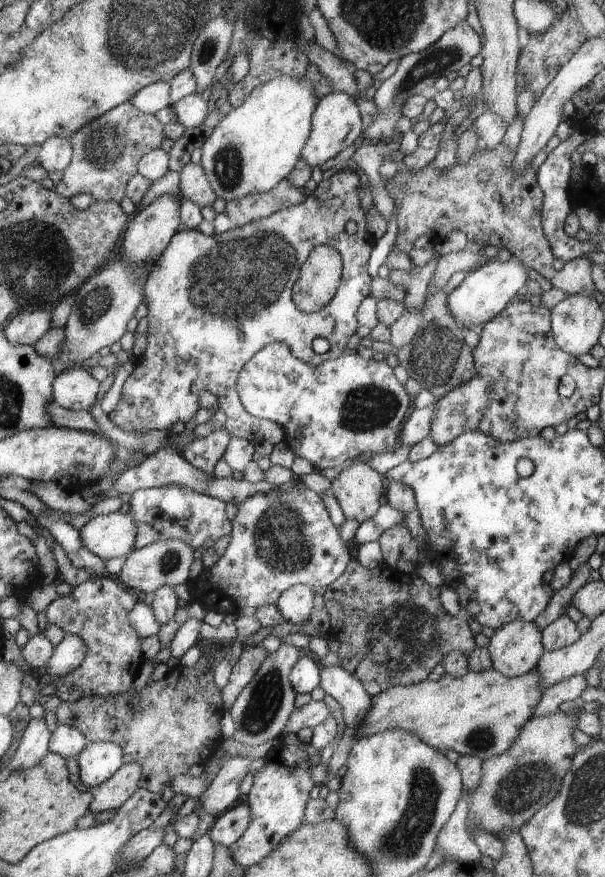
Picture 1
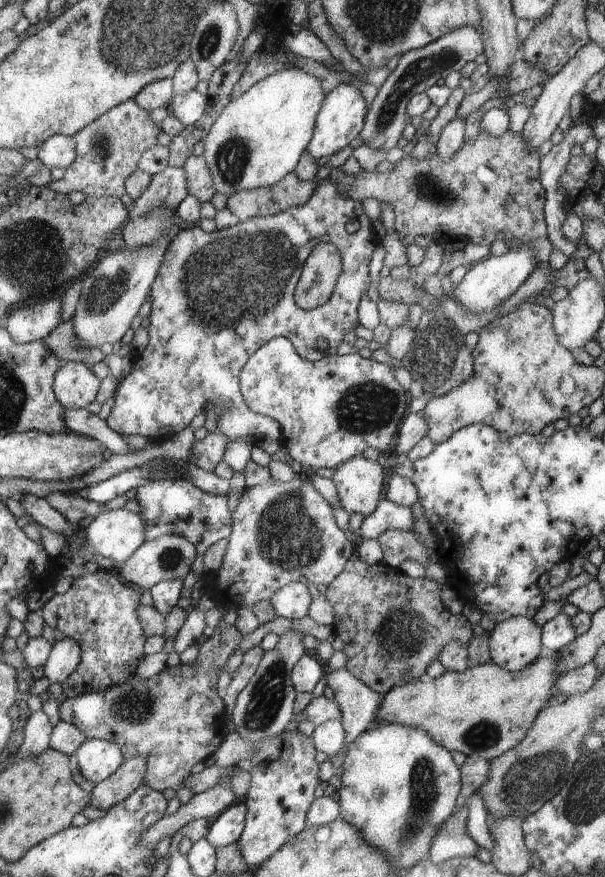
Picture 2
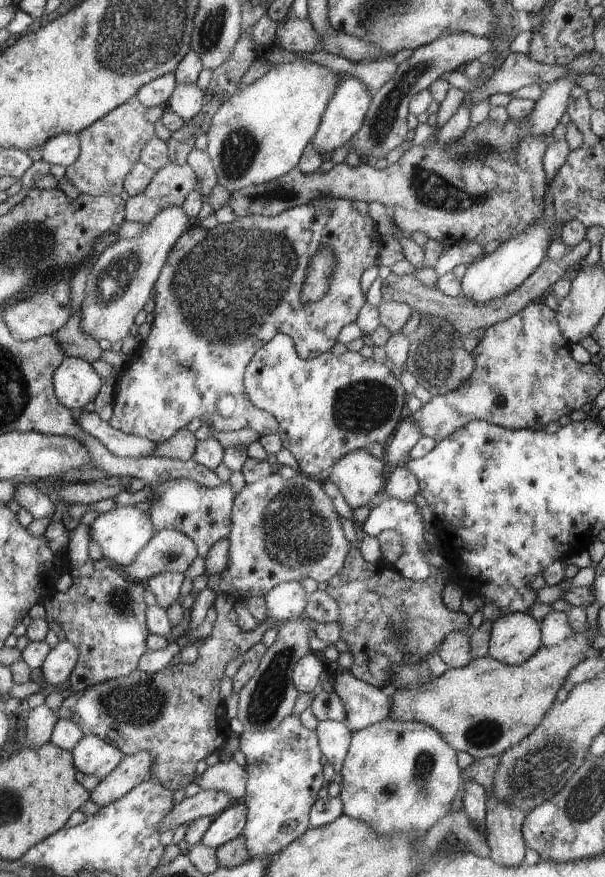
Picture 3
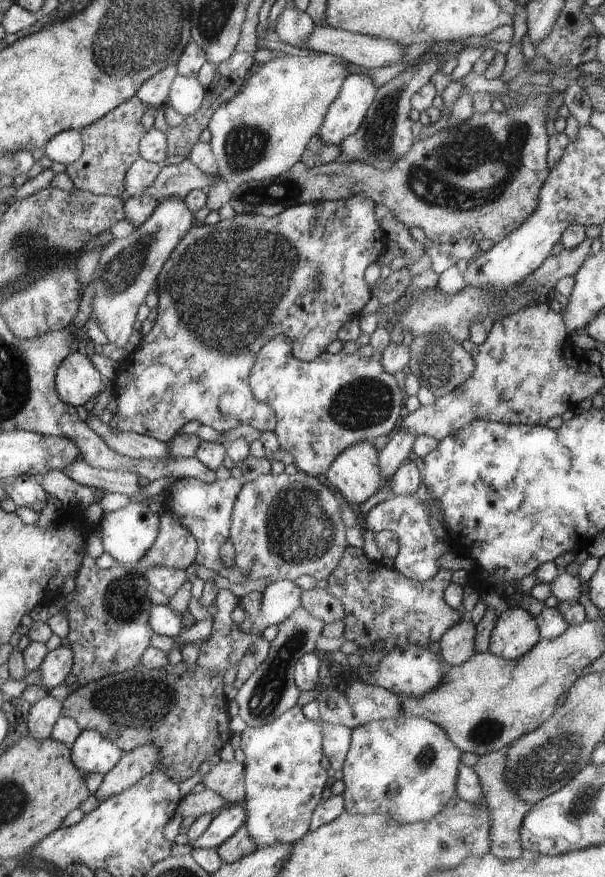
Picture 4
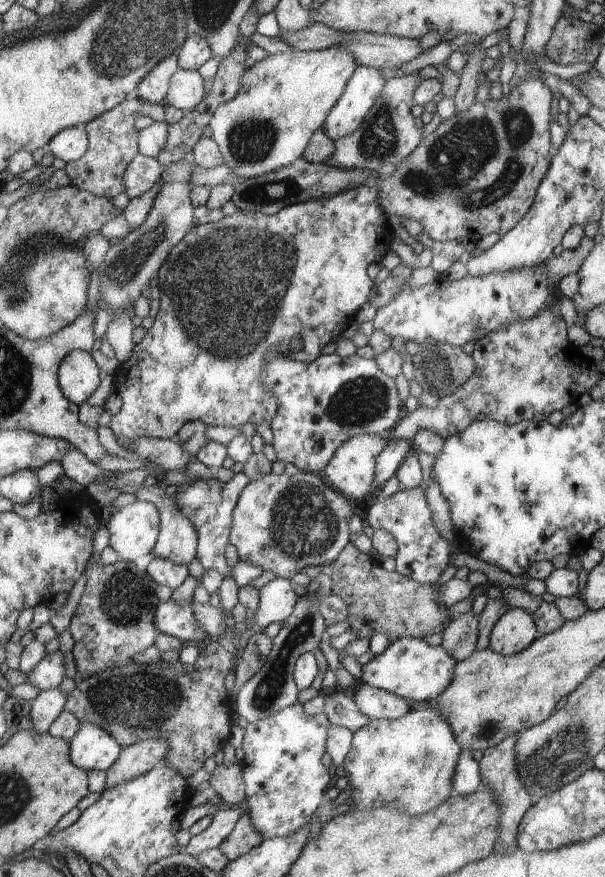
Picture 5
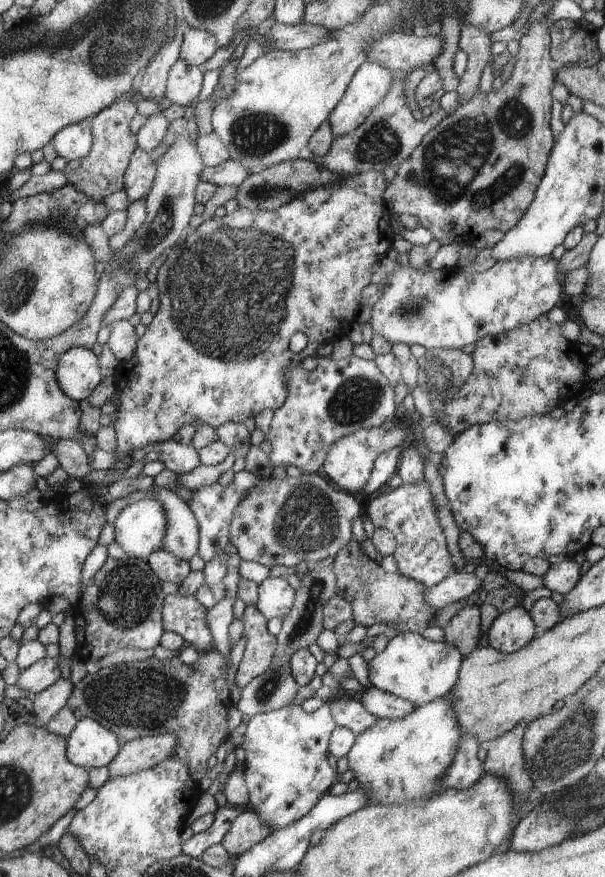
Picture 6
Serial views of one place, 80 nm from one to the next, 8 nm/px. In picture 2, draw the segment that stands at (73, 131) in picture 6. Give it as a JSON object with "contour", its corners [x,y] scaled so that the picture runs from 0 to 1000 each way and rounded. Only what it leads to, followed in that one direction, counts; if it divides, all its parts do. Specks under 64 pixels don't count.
{"contour":[[[86,154],[63,169],[60,178],[79,192],[112,192],[127,180],[127,163],[106,154]]]}

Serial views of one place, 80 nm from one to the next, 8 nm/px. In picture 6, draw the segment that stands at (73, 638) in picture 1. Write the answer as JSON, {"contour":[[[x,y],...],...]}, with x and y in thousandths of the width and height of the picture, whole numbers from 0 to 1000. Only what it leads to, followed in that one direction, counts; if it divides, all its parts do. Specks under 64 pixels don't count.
{"contour":[[[76,748],[35,764],[28,781],[43,789],[60,791],[86,782],[99,772],[98,750]]]}

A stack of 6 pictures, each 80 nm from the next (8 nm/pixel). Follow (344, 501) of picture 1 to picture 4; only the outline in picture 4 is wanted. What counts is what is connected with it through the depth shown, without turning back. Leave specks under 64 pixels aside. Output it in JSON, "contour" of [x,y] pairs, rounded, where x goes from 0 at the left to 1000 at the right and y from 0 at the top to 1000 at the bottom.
{"contour":[[[595,502],[582,506],[552,525],[549,532],[536,545],[557,561],[562,561],[574,574],[588,577],[605,574],[630,560],[631,542],[625,534],[625,517],[615,504]]]}

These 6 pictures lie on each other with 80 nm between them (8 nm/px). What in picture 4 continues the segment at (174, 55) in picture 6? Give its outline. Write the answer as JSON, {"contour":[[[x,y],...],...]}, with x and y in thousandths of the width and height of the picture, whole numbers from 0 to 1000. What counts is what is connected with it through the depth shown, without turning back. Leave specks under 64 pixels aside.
{"contour":[[[281,73],[281,75],[268,78],[266,82],[258,82],[251,89],[241,91],[241,95],[235,96],[225,109],[256,124],[273,122],[276,120],[284,91],[291,87],[291,73]]]}

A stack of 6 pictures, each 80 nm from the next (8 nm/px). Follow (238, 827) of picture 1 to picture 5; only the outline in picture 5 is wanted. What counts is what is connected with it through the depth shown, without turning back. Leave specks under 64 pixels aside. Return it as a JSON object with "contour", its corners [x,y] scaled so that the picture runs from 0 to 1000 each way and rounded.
{"contour":[[[393,919],[362,921],[357,928],[352,929],[347,942],[337,949],[321,952],[311,962],[304,965],[304,969],[311,975],[324,976],[336,969],[360,966],[387,946],[390,938],[402,928],[403,926]]]}

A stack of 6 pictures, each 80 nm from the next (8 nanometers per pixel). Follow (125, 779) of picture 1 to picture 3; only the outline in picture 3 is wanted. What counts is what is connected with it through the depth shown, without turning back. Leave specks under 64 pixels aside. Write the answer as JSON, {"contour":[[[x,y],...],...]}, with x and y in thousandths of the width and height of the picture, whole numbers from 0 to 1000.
{"contour":[[[241,856],[207,861],[198,873],[182,880],[152,901],[154,914],[169,921],[200,911],[228,894],[250,887],[255,867],[253,860]]]}

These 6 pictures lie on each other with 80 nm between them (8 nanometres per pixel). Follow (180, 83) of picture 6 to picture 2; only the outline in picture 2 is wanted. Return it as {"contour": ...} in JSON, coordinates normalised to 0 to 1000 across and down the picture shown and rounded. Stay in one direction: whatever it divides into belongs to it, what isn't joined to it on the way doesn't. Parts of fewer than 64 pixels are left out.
{"contour":[[[321,101],[299,108],[286,108],[278,119],[281,130],[288,131],[304,144],[326,140],[340,128],[345,111]]]}

